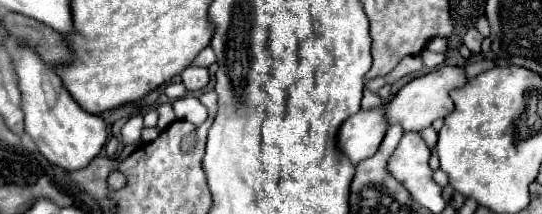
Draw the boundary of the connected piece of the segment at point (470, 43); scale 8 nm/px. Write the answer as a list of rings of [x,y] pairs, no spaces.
[[[469,29],[463,37],[463,43],[473,51],[473,53],[481,53],[481,41],[483,41],[483,35],[477,31],[477,29]]]

